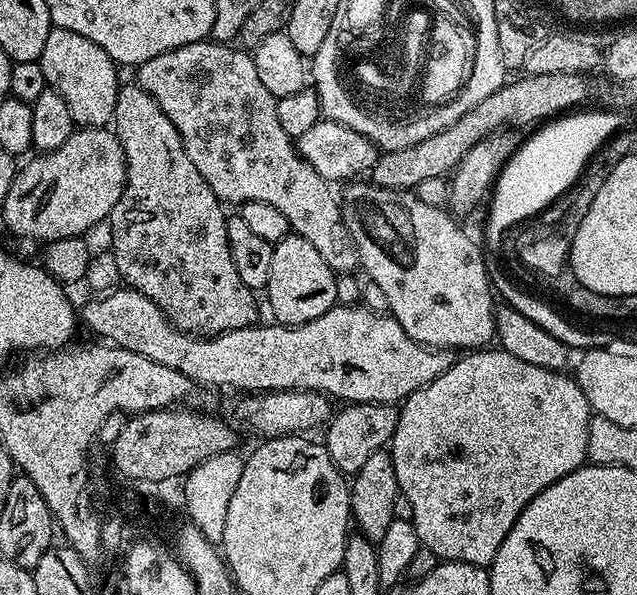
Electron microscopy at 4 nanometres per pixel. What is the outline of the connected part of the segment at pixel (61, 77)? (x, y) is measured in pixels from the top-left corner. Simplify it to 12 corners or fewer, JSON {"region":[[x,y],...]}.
{"region":[[52,26],[39,62],[78,128],[113,123],[119,67]]}

